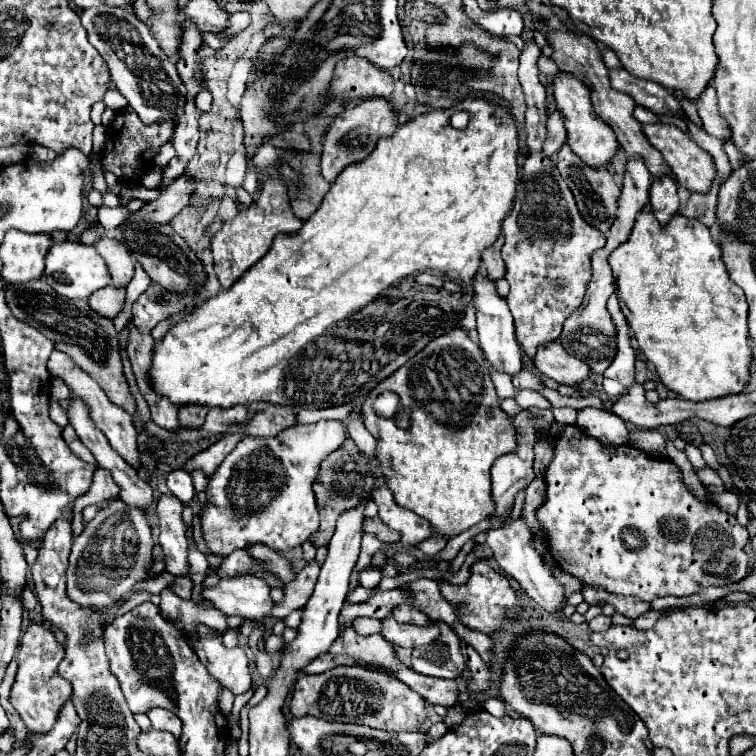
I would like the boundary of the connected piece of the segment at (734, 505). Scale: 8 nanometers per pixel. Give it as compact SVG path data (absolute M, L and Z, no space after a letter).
M727 491L727 493L721 493L721 495L713 495L713 501L723 509L723 511L727 511L727 513L737 513L737 509L739 509L739 497L735 495L735 493L731 493L731 491Z

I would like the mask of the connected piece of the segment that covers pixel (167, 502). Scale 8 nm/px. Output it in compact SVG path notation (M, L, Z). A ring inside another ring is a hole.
M159 495L157 501L157 519L159 519L159 545L165 553L165 569L177 577L187 575L187 537L185 523L181 519L183 503L173 495Z

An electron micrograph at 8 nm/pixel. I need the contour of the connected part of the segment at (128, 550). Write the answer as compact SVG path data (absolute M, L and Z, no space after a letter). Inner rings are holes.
M111 501L85 525L85 531L75 539L69 569L67 569L67 595L81 607L105 607L121 599L141 581L149 579L153 567L153 535L143 511L127 507L125 503Z

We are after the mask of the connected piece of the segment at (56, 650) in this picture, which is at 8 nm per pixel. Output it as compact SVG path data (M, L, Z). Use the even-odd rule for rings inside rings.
M37 623L27 627L17 653L19 667L15 685L13 685L13 695L9 697L9 701L21 713L21 719L25 721L29 733L33 733L33 735L49 733L53 723L57 721L61 707L65 705L65 701L71 699L71 693L73 693L71 683L57 673L57 667L59 667L63 655L65 655L65 651L57 643L51 629L47 629L45 625L37 625Z

